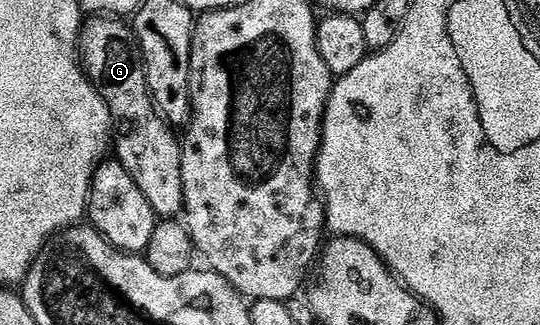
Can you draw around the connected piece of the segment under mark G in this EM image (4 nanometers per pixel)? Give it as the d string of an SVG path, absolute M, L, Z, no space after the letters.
M92 16L83 21L80 30L79 54L82 67L88 74L88 79L102 94L106 106L110 110L114 121L114 156L126 166L130 178L138 182L138 190L146 194L146 202L155 210L157 217L176 218L184 210L184 187L182 186L182 144L174 133L168 132L169 125L164 116L157 111L156 103L152 99L152 92L148 88L147 70L145 68L144 52L140 47L137 34L128 28L123 19L114 16Z

